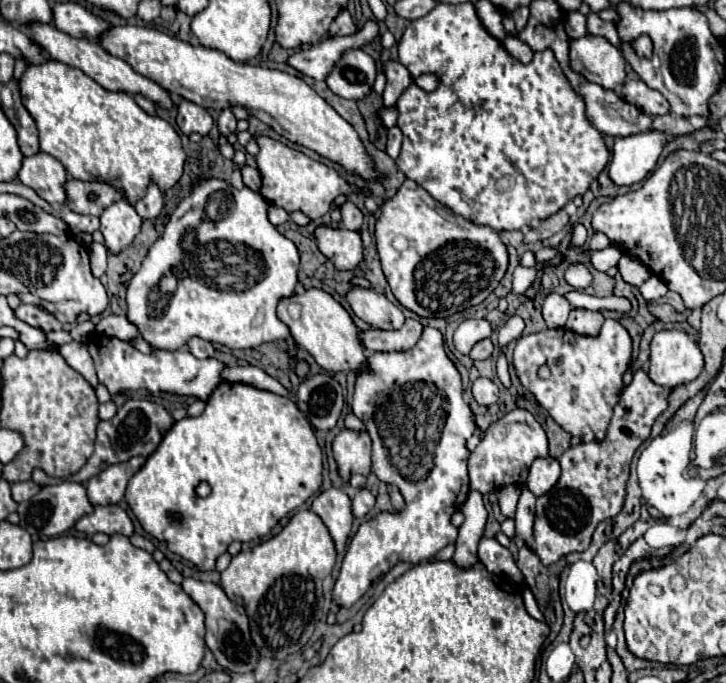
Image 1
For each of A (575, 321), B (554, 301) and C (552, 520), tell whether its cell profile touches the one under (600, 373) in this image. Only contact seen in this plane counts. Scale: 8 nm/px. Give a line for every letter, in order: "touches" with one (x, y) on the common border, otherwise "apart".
A: touches (583, 334)
B: touches (555, 328)
C: touches (607, 424)

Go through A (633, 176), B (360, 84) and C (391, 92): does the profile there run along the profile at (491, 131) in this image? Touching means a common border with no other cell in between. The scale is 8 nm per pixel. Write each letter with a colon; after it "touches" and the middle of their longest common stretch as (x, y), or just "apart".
A: touches (609, 159)
B: apart
C: touches (407, 69)

